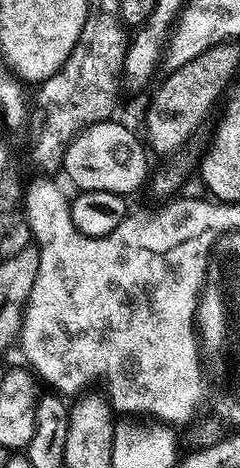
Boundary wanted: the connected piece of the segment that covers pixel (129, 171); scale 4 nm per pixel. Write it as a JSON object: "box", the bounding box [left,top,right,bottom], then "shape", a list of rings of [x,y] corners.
{"box":[62,122,147,197],"shape":[[[114,122],[85,127],[68,145],[62,167],[78,191],[103,191],[130,197],[133,191],[141,189],[146,179],[147,148],[124,124]]]}

